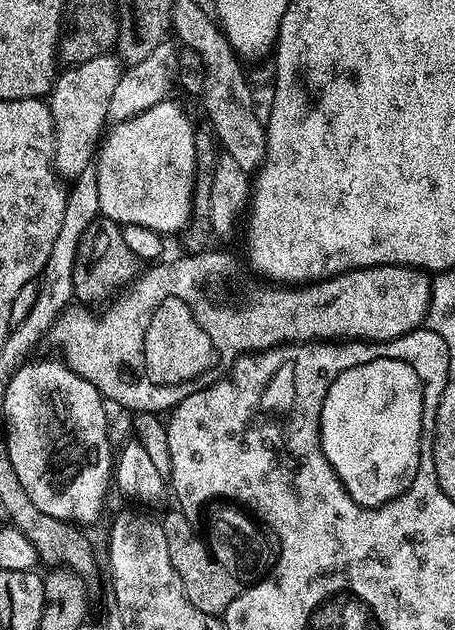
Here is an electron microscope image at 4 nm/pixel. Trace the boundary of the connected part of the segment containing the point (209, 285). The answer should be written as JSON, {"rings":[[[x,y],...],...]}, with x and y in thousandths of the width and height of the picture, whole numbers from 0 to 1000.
{"rings":[[[453,392],[440,402],[409,400],[407,408],[389,408],[382,414],[367,416],[365,421],[345,417],[321,425],[301,444],[284,448],[281,454],[268,459],[262,468],[251,470],[229,486],[229,490],[233,490],[224,503],[211,503],[204,498],[211,495],[185,483],[163,481],[154,484],[152,489],[125,502],[121,513],[108,521],[105,540],[110,543],[116,540],[119,551],[134,554],[136,562],[132,560],[132,565],[152,586],[165,589],[165,595],[191,602],[191,608],[200,608],[222,622],[224,632],[253,633],[255,638],[266,640],[275,649],[290,652],[295,657],[336,656],[354,659],[365,652],[378,652],[396,637],[411,633],[411,627],[420,627],[440,617],[453,617],[455,613],[484,605],[512,584],[512,578],[521,575],[523,567],[541,560],[576,560],[580,554],[604,554],[657,541],[736,541],[743,538],[857,541],[877,532],[899,529],[905,522],[927,521],[934,503],[943,497],[943,483],[952,467],[945,435],[921,427],[905,427],[892,421],[818,421],[804,427],[774,427],[760,433],[743,433],[741,438],[721,440],[714,446],[690,446],[637,456],[615,449],[593,449],[558,437],[545,419],[527,406],[521,410],[512,402],[492,402],[486,395],[468,394]]]}

